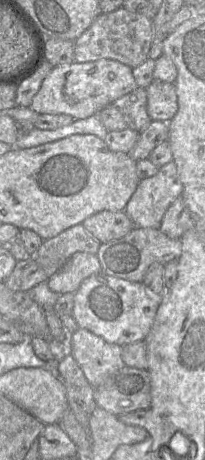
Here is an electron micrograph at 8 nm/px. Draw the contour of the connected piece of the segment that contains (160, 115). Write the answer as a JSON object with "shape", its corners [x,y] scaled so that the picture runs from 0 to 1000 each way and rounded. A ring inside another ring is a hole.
{"shape":[[[746,174],[707,196],[732,257],[824,265],[868,239],[854,180]]]}

